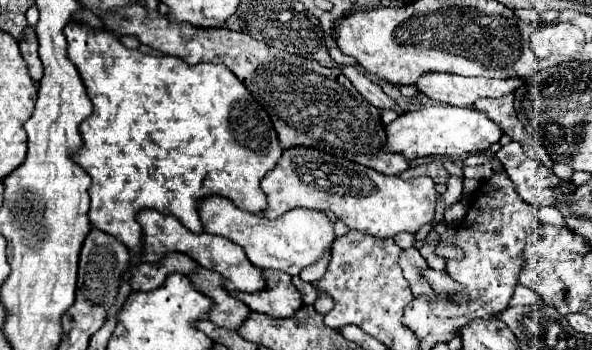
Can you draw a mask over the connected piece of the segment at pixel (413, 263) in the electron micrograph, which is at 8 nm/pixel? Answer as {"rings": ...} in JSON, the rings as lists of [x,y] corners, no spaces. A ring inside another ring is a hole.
{"rings":[[[409,247],[409,249],[401,251],[399,265],[401,265],[403,275],[409,281],[411,291],[413,291],[415,297],[419,297],[419,295],[431,295],[433,293],[433,289],[429,287],[429,283],[421,275],[423,269],[427,267],[427,263],[425,263],[425,259],[421,257],[421,253],[415,247]]]}

